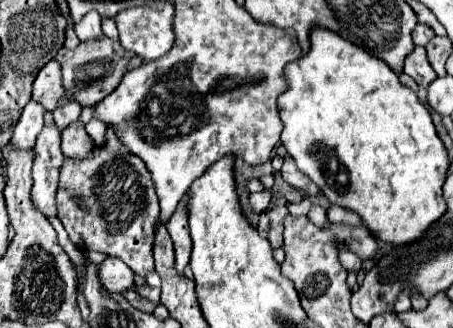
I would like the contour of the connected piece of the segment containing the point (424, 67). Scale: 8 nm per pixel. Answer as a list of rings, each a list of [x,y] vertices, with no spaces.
[[[415,46],[413,52],[405,58],[405,66],[403,72],[409,74],[417,84],[421,84],[423,88],[429,86],[429,82],[433,80],[433,76],[437,76],[431,68],[431,64],[427,62],[427,52],[423,46]]]

